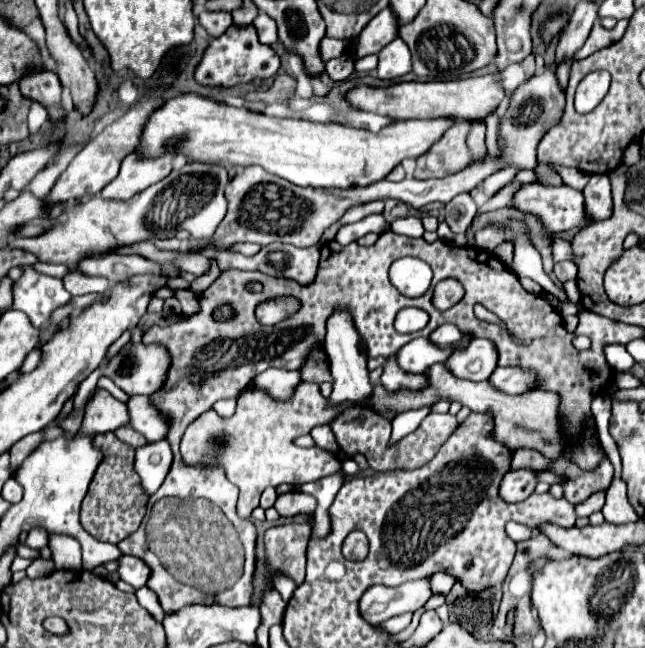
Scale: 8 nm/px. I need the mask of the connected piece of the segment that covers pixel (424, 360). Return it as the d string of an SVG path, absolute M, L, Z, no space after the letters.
M416 338L416 340L408 342L406 346L402 346L402 350L398 352L398 364L406 372L422 374L430 366L434 366L438 362L446 362L456 348L458 348L458 342L442 348L442 346L432 344L430 338Z

